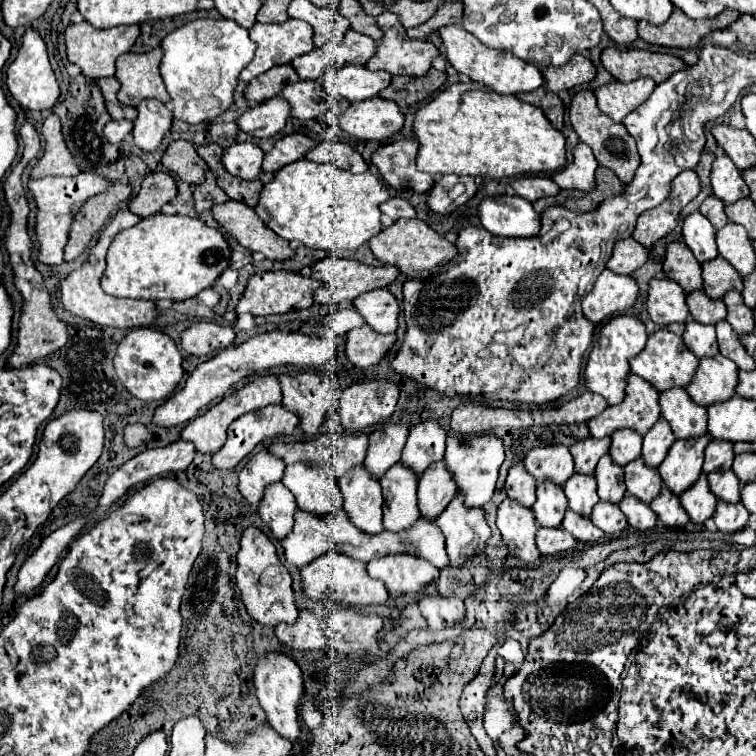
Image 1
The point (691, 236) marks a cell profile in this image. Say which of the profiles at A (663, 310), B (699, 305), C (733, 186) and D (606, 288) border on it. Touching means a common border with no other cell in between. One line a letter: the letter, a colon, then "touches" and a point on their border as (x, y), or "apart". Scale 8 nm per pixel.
A: apart
B: apart
C: apart
D: apart

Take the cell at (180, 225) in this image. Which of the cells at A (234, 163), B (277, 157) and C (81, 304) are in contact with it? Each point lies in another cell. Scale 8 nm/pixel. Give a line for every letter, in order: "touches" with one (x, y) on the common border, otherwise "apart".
A: apart
B: apart
C: touches (106, 265)

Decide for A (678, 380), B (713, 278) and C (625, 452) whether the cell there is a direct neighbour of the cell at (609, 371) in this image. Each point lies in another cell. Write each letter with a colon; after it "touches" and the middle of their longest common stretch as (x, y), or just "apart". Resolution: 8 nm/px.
A: touches (637, 354)
B: apart
C: apart

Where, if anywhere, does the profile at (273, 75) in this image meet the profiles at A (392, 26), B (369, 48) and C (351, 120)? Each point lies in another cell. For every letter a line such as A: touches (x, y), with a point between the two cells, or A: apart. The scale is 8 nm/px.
A: apart
B: touches (295, 71)
C: apart

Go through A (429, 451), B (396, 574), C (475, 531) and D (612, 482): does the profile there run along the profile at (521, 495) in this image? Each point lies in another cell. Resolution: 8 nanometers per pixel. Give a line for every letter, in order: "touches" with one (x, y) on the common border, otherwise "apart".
A: apart
B: apart
C: apart
D: apart

